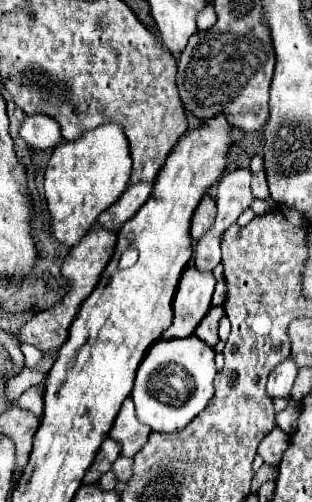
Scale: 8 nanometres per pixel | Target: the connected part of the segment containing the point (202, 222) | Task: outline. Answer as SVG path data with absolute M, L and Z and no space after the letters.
M206 195L200 201L200 205L198 205L198 209L196 209L194 217L192 217L192 239L194 241L200 241L206 235L206 231L214 223L214 217L216 217L216 203L214 203L214 199L210 195Z

